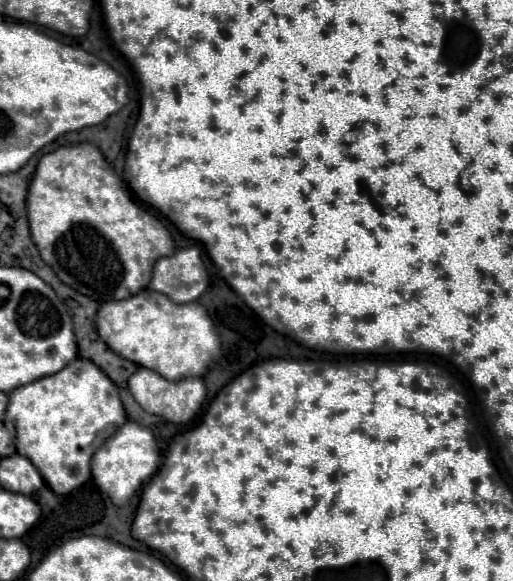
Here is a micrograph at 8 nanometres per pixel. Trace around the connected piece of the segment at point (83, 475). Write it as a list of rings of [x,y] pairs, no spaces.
[[[76,358],[52,376],[12,390],[9,399],[4,424],[12,432],[15,448],[20,456],[32,460],[56,494],[70,494],[90,478],[92,454],[126,422],[116,384],[84,358]]]

